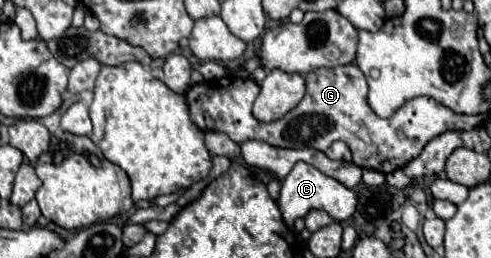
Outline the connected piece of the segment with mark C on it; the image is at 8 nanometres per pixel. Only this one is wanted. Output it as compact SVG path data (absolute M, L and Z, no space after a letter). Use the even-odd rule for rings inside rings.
M297 162L281 186L281 194L279 194L277 204L279 204L279 210L281 210L285 224L291 228L297 218L305 218L311 210L325 210L337 222L349 220L356 210L357 196L353 190L345 188L337 180L321 174L315 166L305 164L305 162Z

